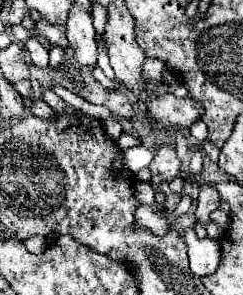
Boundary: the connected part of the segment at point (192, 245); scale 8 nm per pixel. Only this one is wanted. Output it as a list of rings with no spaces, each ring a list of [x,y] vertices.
[[[189,228],[185,232],[185,242],[187,242],[187,248],[189,248],[191,272],[195,276],[203,278],[203,276],[217,270],[219,258],[221,258],[219,242],[215,242],[213,238],[197,238],[193,228]]]

